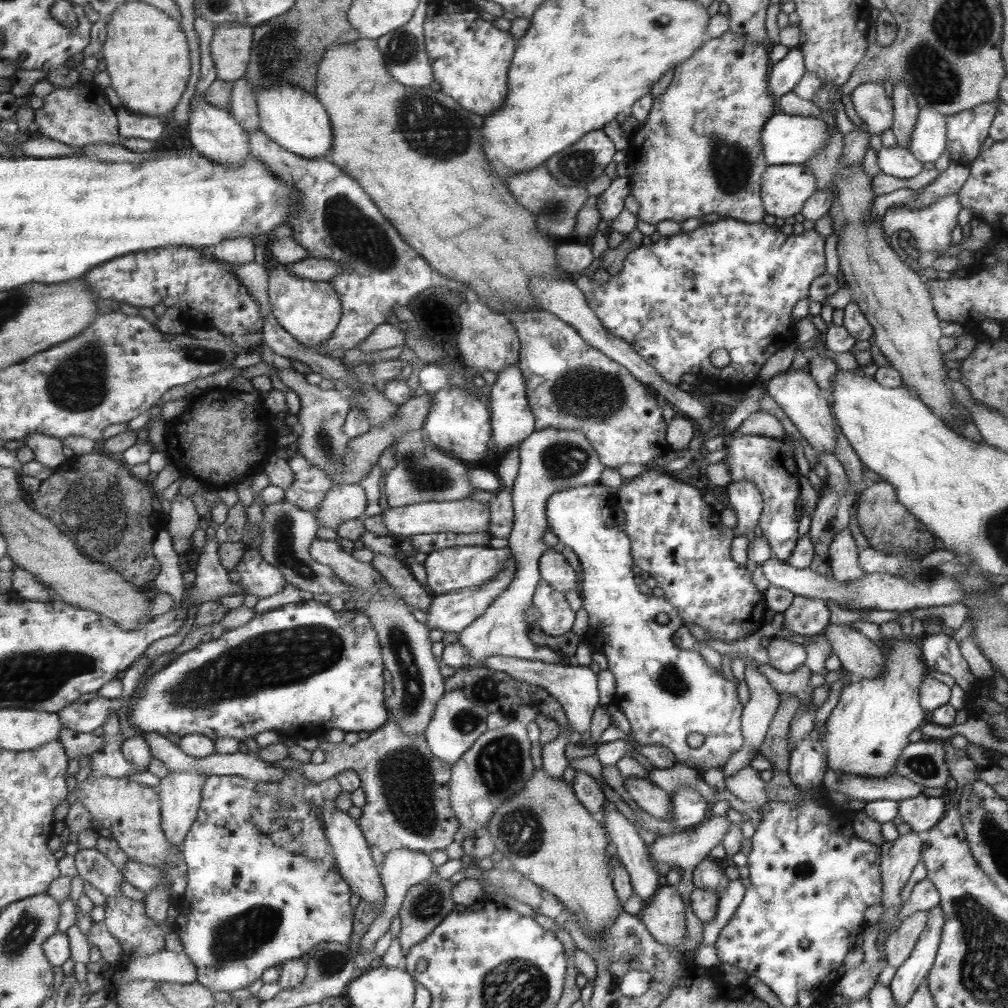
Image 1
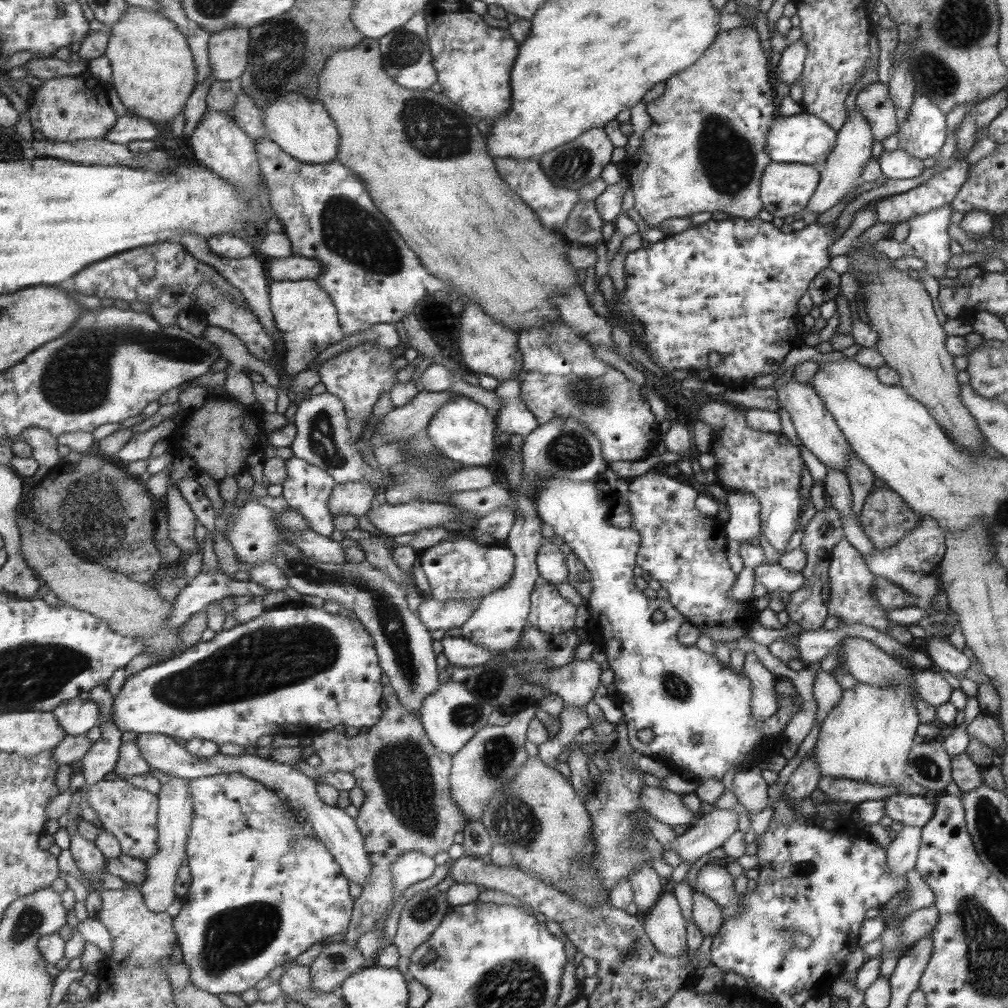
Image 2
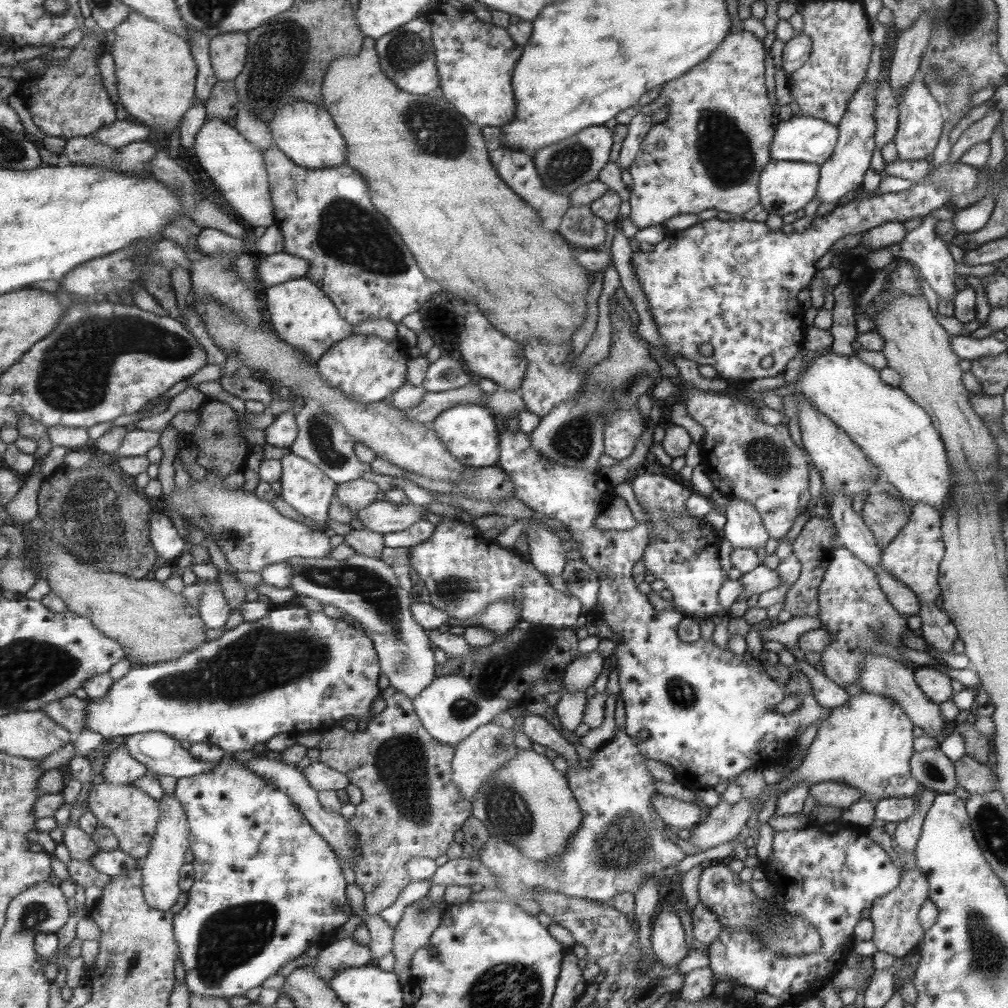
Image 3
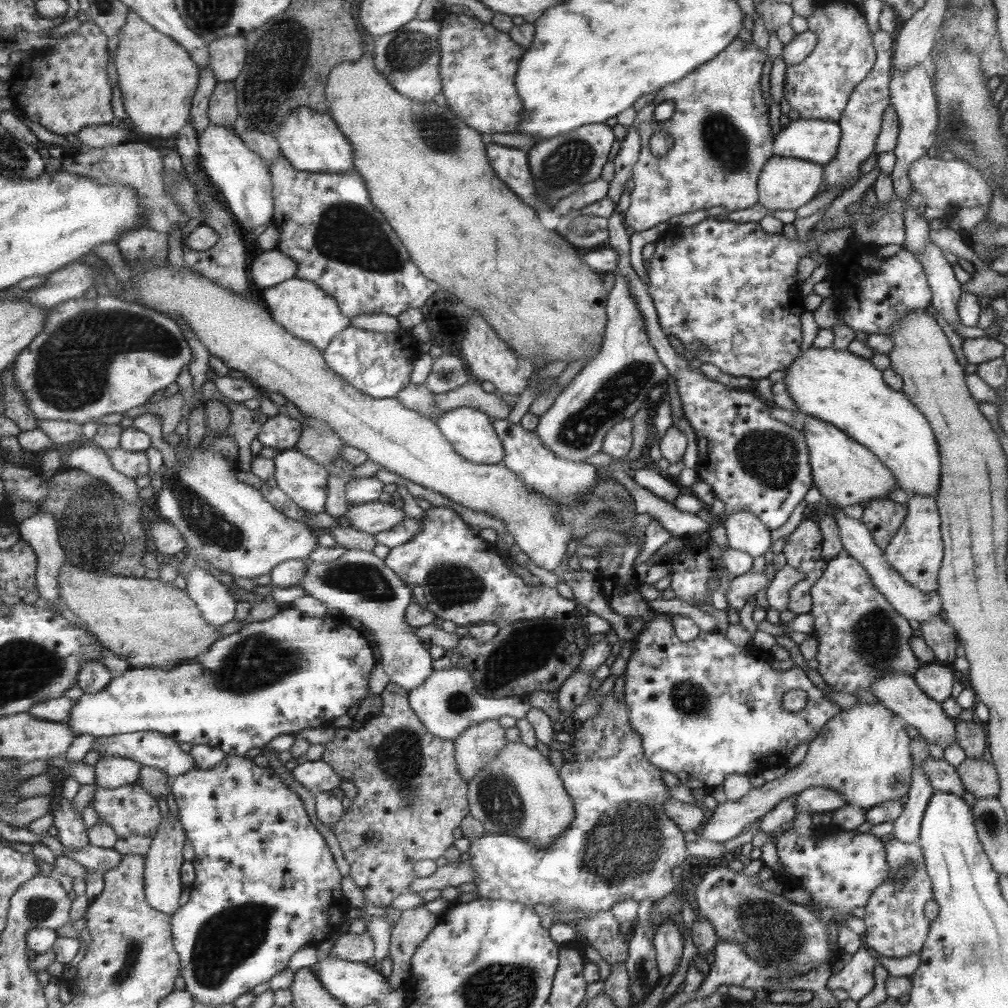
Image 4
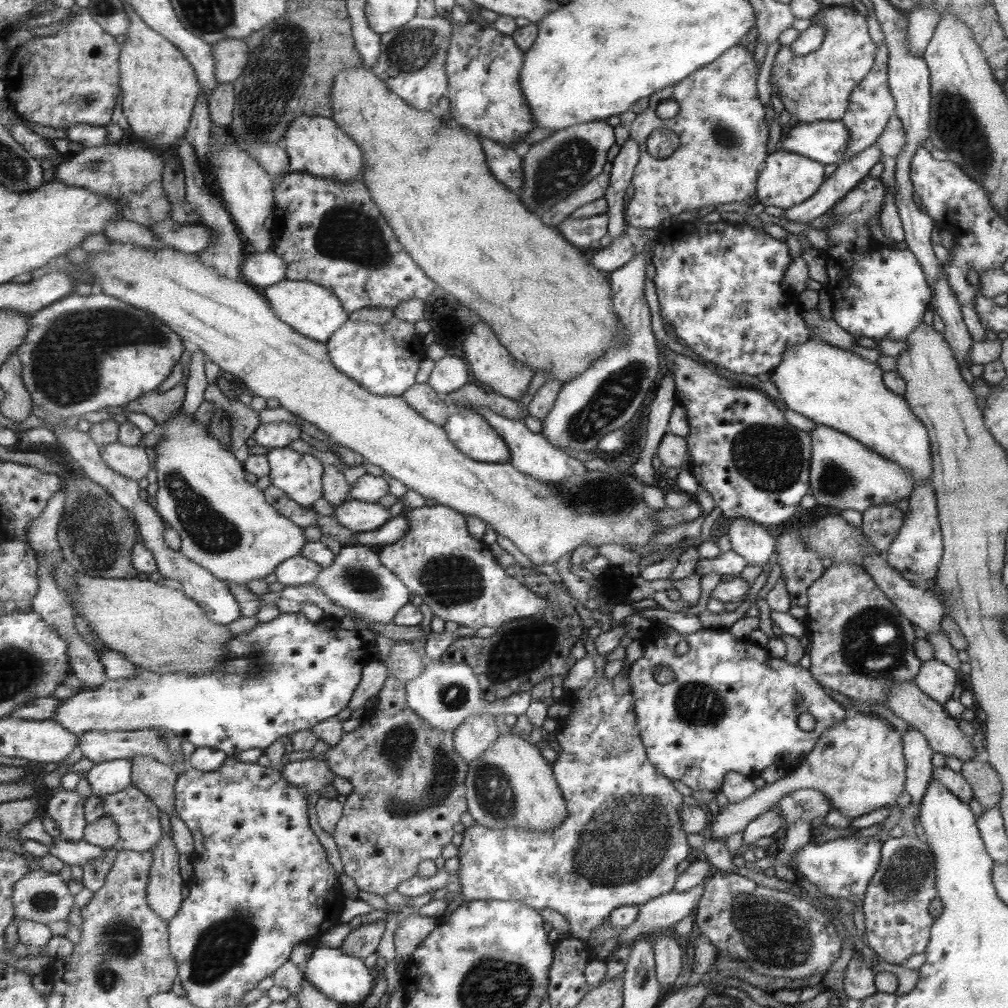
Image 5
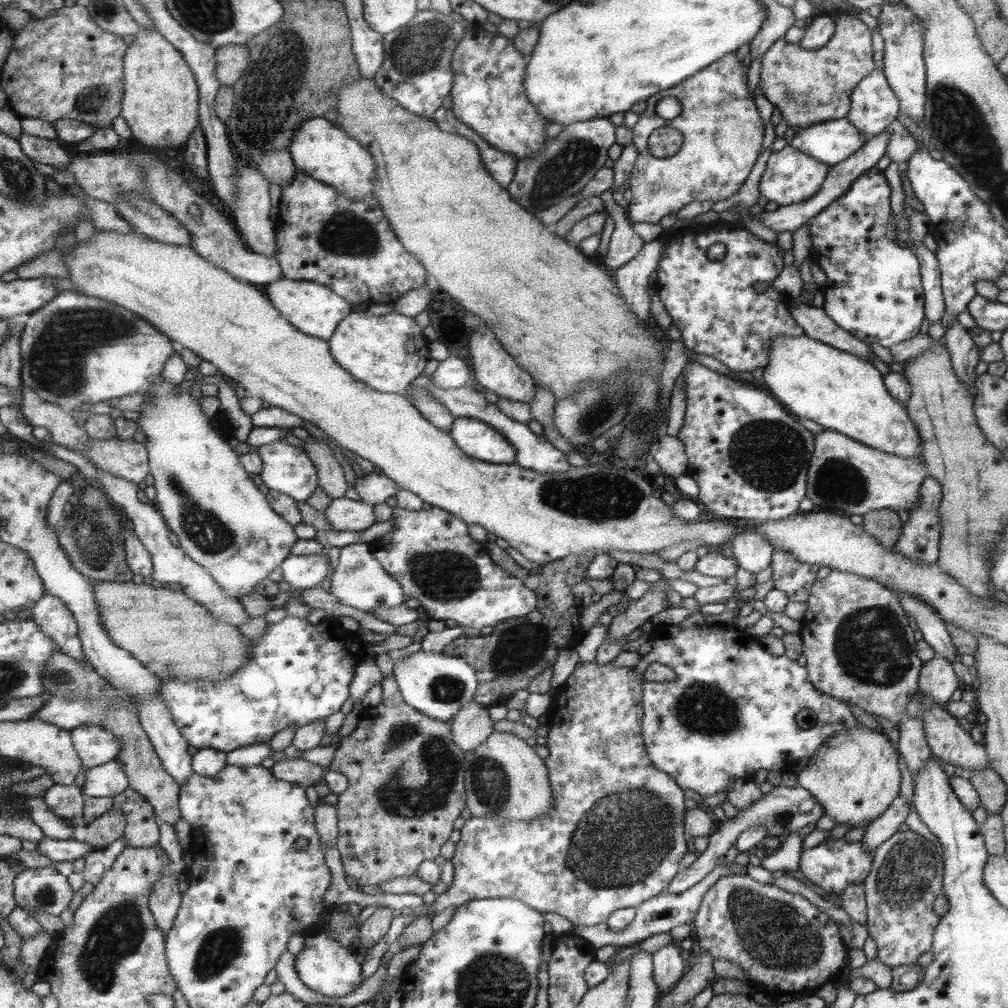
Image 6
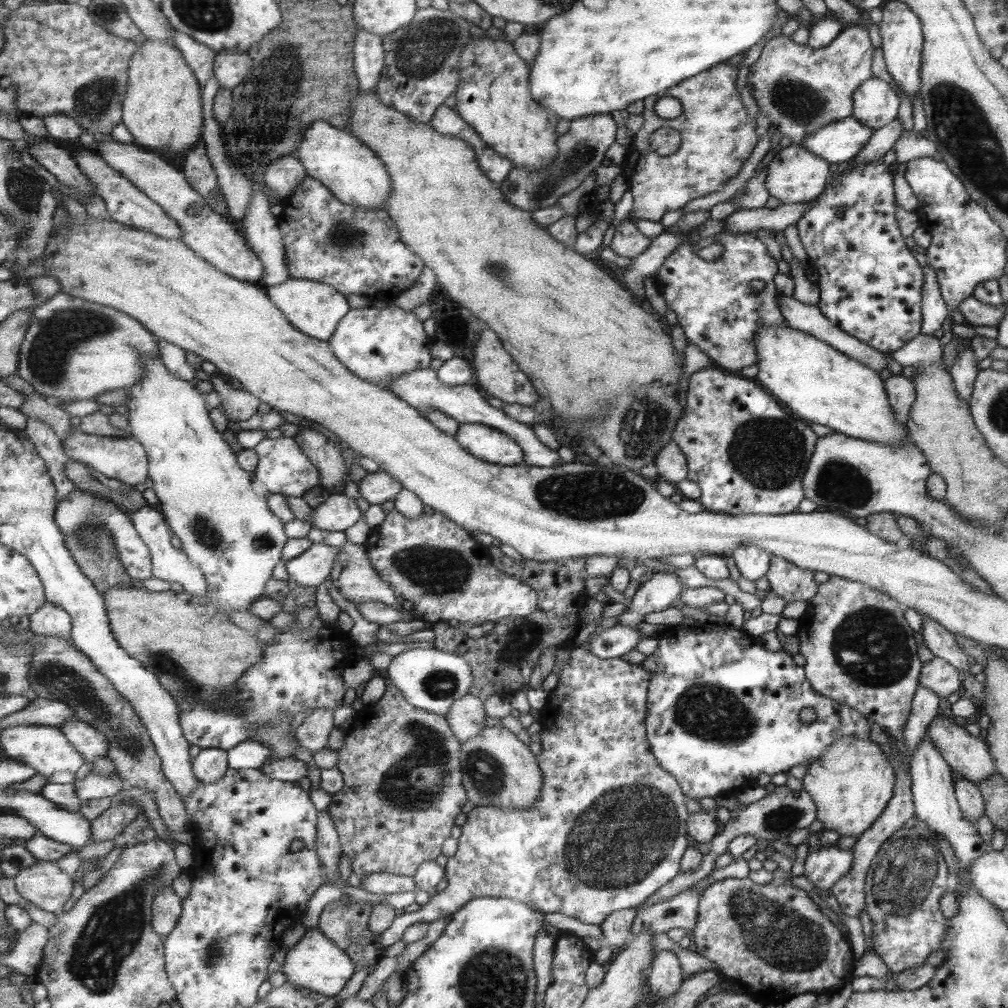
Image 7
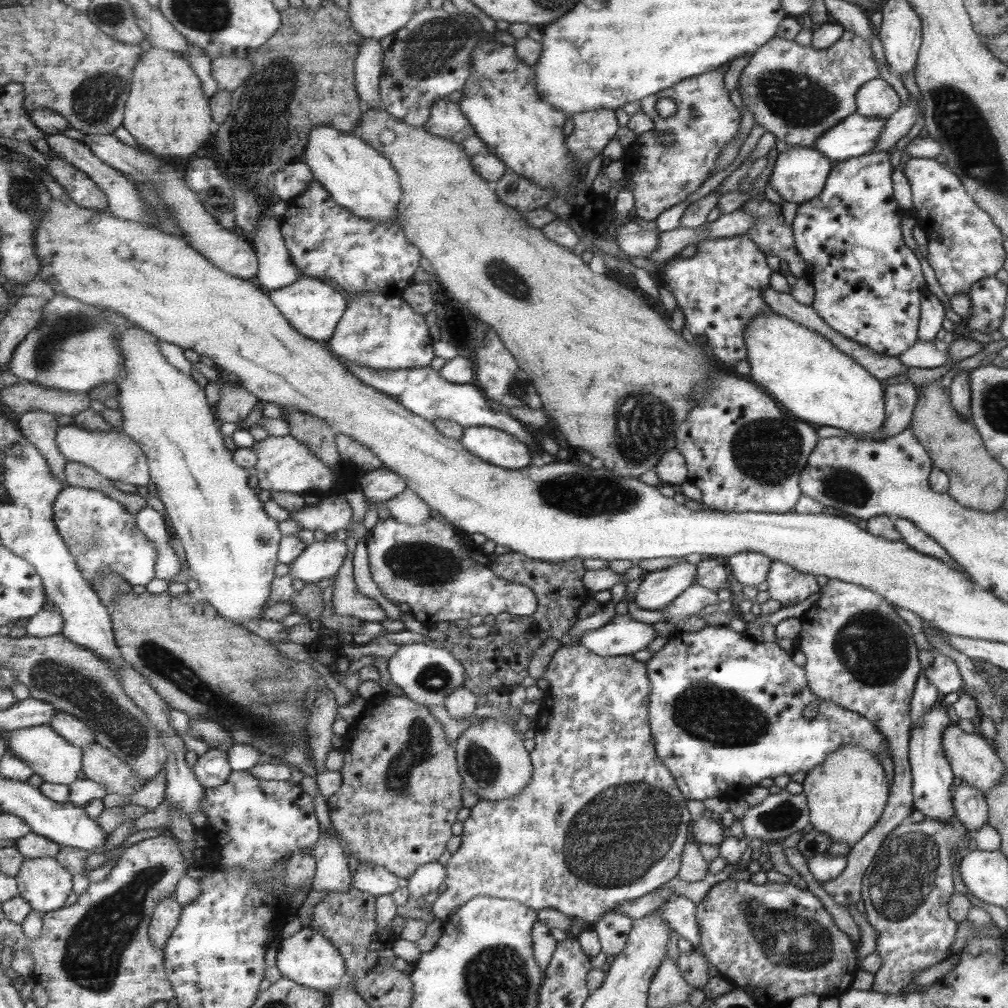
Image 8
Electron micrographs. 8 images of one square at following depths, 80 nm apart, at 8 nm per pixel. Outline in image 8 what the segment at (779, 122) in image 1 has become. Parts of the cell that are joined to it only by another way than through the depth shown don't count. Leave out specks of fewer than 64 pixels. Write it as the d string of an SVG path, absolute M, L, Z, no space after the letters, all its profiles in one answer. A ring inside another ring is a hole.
M855 112L822 134L812 148L835 162L863 157L873 151L885 128L886 121Z

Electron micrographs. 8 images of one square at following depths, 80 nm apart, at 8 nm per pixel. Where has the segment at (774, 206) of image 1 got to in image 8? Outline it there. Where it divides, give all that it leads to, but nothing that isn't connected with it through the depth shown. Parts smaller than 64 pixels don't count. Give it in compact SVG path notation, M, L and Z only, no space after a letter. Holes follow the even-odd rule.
M793 146L777 155L768 182L782 201L800 205L820 195L831 171L831 162L825 155L812 147Z

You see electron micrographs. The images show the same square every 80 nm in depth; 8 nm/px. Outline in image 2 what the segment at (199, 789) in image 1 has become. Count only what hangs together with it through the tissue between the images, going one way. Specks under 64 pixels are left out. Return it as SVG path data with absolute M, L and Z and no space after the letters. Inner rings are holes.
M170 778L167 784L160 788L160 812L158 817L158 851L146 862L149 872L140 886L149 910L161 914L177 900L175 884L179 878L179 870L183 868L183 860L188 853L188 840L192 831L195 813L189 790L191 779Z

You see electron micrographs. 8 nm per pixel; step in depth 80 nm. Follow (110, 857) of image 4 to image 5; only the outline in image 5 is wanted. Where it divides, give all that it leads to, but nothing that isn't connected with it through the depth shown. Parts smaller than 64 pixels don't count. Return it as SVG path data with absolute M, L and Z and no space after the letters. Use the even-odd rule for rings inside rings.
M58 838L48 850L49 853L60 858L69 866L83 866L94 858L102 857L105 851L105 848L89 844L84 838L81 841L68 841Z

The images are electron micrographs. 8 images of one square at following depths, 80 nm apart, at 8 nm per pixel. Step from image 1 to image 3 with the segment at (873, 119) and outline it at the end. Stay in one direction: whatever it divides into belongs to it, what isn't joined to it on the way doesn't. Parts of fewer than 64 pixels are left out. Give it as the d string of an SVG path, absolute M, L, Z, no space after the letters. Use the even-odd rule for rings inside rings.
M882 79L879 83L874 101L876 102L874 148L880 151L880 148L883 148L887 142L892 141L898 127L896 100L887 80Z

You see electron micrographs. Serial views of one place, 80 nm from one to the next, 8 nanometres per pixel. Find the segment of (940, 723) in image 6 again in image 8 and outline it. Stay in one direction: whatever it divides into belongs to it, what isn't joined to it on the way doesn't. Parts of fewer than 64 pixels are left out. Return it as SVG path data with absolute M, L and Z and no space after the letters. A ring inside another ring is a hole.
M951 722L942 734L942 746L945 758L948 759L951 767L952 775L961 781L961 785L975 788L982 793L988 792L988 790L997 787L1001 777L1005 776L1005 768L1003 768L998 754L993 750L993 746L977 732L965 733L954 722Z

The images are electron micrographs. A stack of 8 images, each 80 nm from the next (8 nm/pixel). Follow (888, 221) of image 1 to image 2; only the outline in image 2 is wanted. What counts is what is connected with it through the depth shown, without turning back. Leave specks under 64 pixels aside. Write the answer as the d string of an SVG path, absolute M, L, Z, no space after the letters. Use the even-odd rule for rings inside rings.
M944 204L941 208L935 210L929 210L929 212L911 217L911 219L905 221L909 226L909 235L902 243L899 243L894 238L891 240L885 240L885 234L889 230L895 227L895 223L883 223L874 224L867 228L858 237L859 243L870 244L867 251L875 251L877 253L885 254L888 260L895 260L900 256L913 256L913 258L919 258L923 261L923 267L927 276L936 279L939 283L945 281L945 270L948 269L948 260L951 258L951 252L949 251L949 236L947 235L947 228L950 224L950 215L953 212L950 204Z

